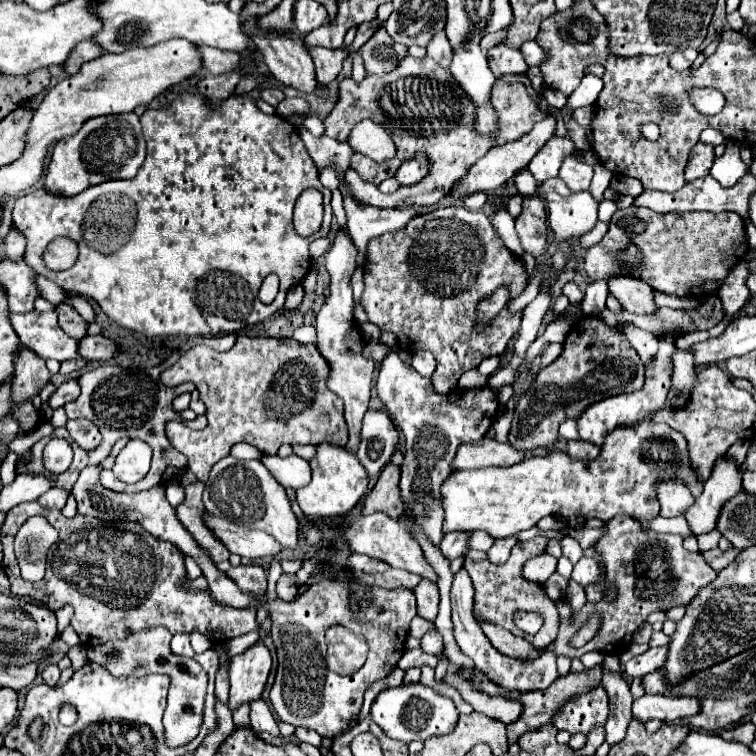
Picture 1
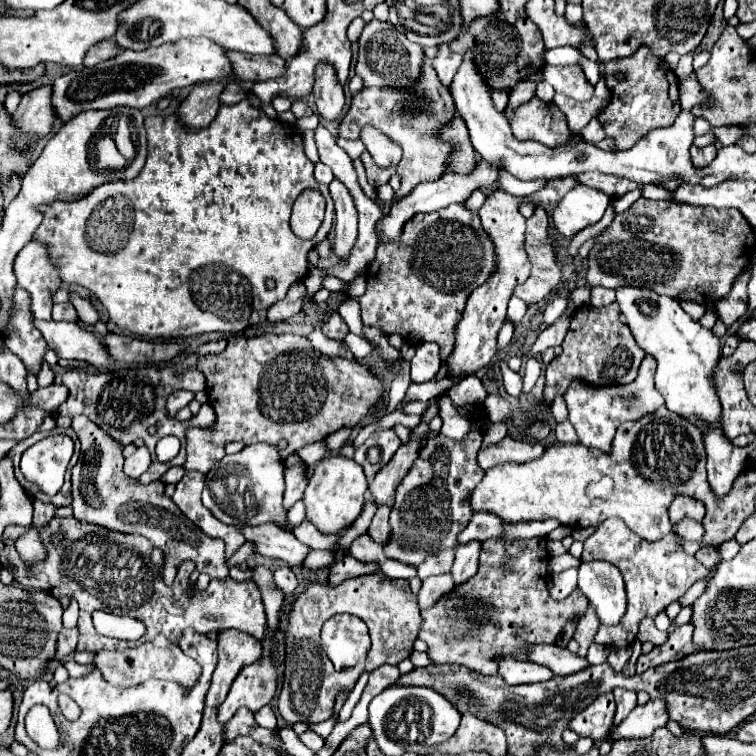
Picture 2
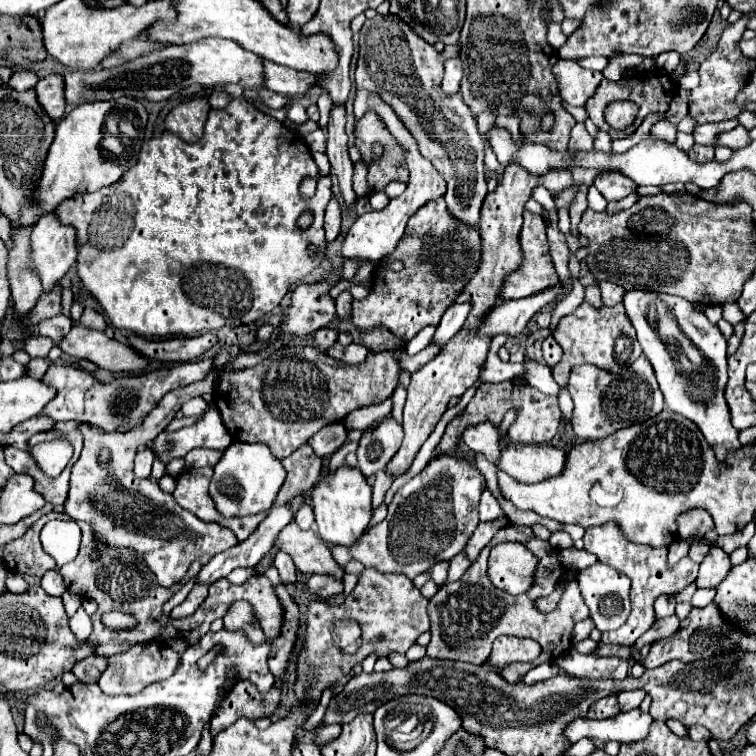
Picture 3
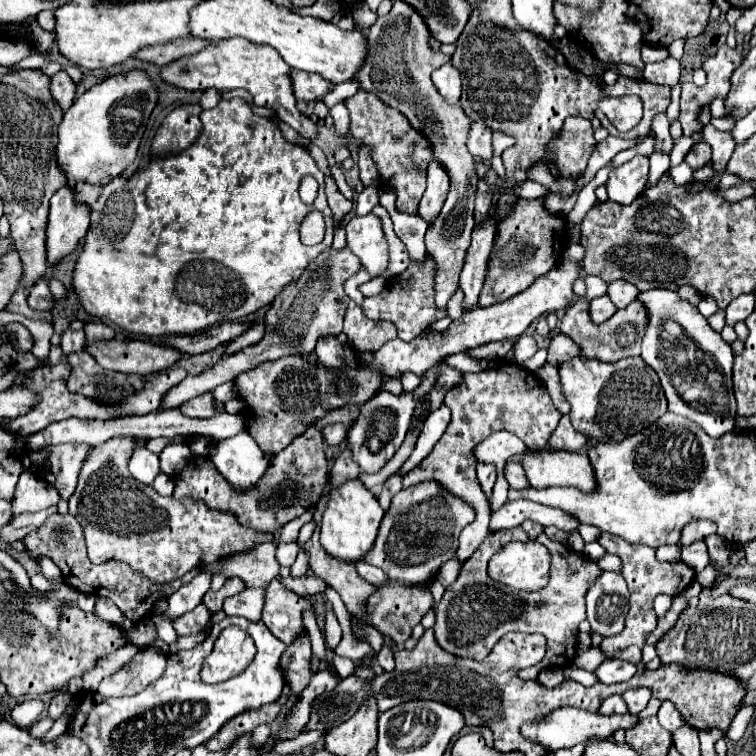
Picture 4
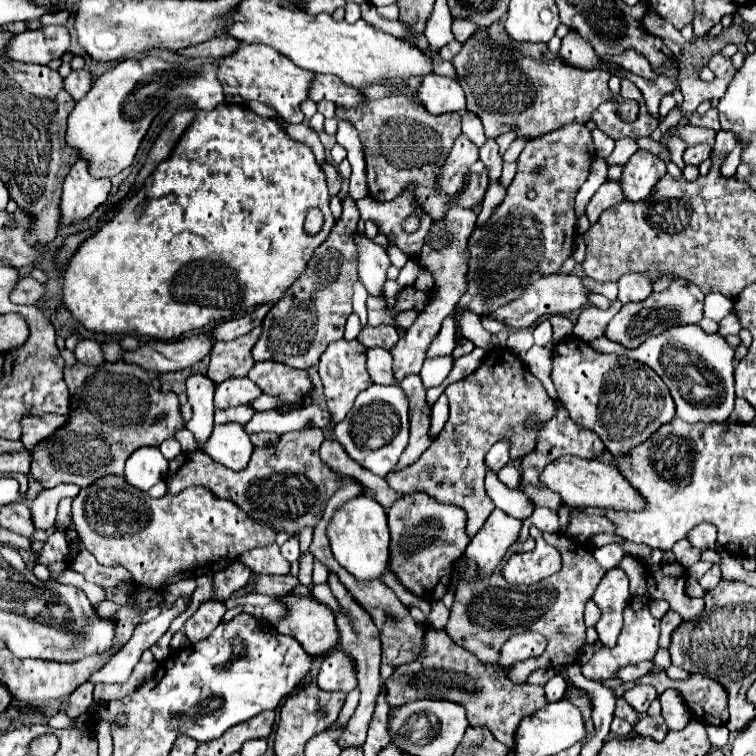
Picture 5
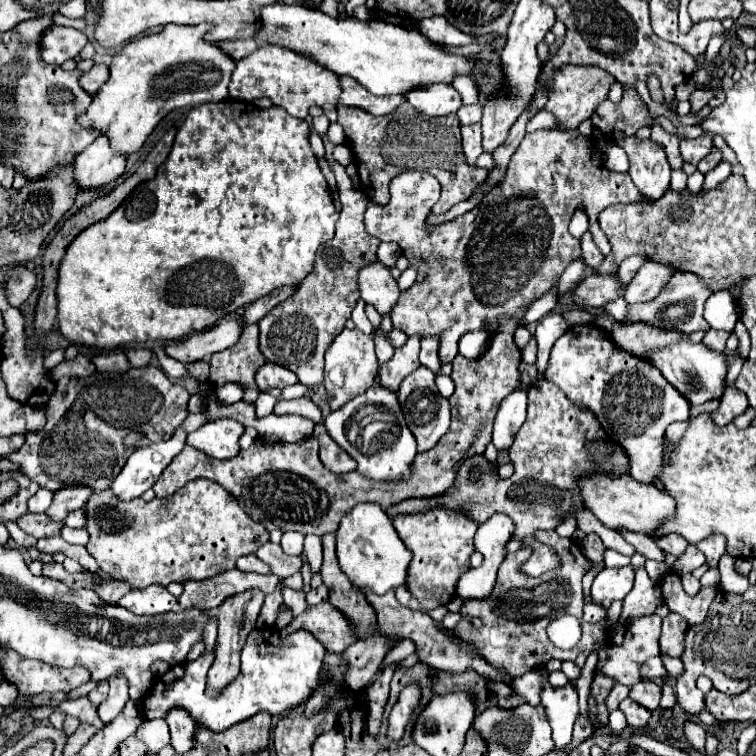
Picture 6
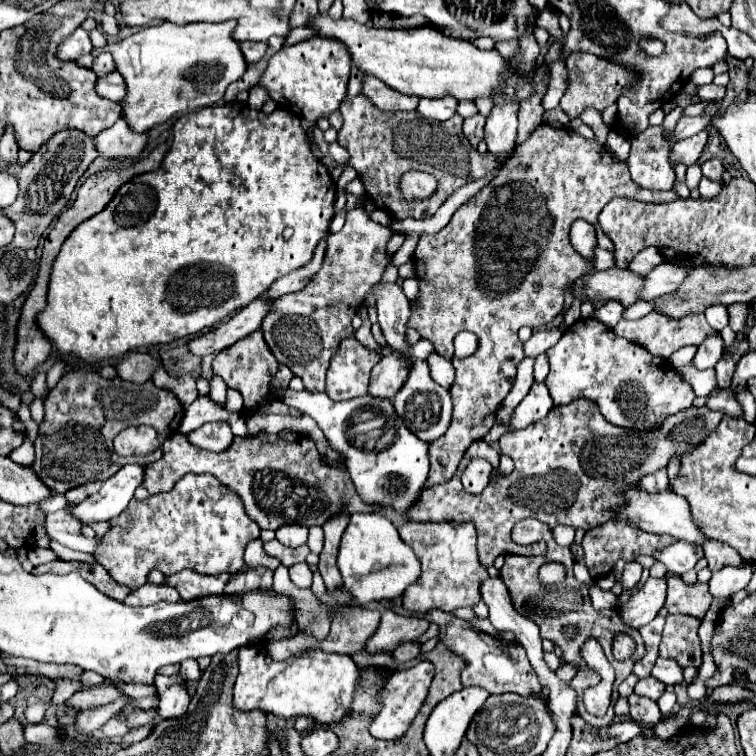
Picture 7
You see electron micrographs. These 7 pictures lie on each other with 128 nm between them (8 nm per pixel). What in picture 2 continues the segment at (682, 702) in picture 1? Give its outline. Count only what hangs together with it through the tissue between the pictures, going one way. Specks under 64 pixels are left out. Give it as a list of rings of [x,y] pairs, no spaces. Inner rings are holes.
[[[650,700],[644,706],[636,706],[628,718],[624,718],[620,724],[612,726],[608,732],[608,738],[614,740],[636,740],[652,736],[656,728],[664,726],[664,700]]]

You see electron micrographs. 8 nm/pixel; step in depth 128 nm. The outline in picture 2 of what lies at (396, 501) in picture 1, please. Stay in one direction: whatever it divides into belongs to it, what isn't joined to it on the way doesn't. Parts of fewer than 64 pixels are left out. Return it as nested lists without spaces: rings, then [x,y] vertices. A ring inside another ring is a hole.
[[[436,396],[428,402],[426,412],[422,414],[420,424],[410,432],[410,440],[408,444],[402,444],[396,454],[392,456],[392,460],[376,474],[374,482],[370,484],[370,492],[376,504],[394,504],[394,494],[396,494],[396,486],[400,484],[400,480],[408,474],[408,470],[412,468],[412,462],[418,458],[418,452],[426,440],[426,434],[430,432],[428,422],[438,416],[438,400],[442,396]]]

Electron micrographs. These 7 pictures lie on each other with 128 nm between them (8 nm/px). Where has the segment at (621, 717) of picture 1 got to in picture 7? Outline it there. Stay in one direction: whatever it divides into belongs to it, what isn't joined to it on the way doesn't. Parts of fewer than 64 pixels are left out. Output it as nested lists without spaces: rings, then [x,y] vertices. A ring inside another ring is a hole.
[[[652,676],[650,678],[644,678],[644,680],[638,680],[638,684],[634,688],[634,692],[638,696],[648,696],[650,700],[658,700],[664,690],[666,690],[666,686],[660,680],[652,678]]]

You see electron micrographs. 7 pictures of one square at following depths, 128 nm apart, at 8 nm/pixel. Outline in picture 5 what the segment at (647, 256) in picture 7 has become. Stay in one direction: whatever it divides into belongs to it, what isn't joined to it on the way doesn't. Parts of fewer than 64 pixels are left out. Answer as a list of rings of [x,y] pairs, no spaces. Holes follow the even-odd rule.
[[[585,277],[584,285],[593,293],[602,294],[612,301],[617,299],[618,287],[616,282],[600,283],[592,280],[592,278]]]

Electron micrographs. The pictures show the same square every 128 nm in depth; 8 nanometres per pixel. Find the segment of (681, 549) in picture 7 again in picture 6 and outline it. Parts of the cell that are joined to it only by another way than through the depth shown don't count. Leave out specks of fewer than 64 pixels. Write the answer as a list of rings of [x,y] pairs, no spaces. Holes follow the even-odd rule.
[[[622,532],[624,540],[630,542],[642,556],[646,558],[652,558],[652,560],[658,560],[658,562],[664,562],[666,560],[666,552],[662,548],[658,548],[654,544],[654,540],[648,536],[648,534],[636,534],[636,532]],[[688,544],[686,552],[674,560],[672,572],[676,572],[676,574],[682,576],[682,574],[688,574],[688,572],[694,572],[698,566],[702,566],[705,562],[706,558],[704,554],[696,546]]]

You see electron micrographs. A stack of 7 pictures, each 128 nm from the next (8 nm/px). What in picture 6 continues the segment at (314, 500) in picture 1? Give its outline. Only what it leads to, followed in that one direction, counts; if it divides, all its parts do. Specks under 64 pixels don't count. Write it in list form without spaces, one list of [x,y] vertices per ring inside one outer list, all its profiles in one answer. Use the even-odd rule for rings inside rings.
[[[358,504],[348,512],[336,530],[336,552],[342,572],[356,588],[370,588],[376,594],[386,594],[392,588],[404,586],[412,552],[394,532],[392,520],[378,504]]]

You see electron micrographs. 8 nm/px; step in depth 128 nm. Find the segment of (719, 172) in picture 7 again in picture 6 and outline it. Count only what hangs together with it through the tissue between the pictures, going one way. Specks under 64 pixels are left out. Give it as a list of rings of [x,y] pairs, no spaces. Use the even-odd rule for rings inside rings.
[[[714,150],[714,152],[710,152],[700,164],[698,164],[698,170],[702,172],[702,174],[706,174],[706,172],[710,172],[710,170],[714,170],[716,166],[718,166],[718,162],[722,160],[722,154],[718,152],[718,150]]]

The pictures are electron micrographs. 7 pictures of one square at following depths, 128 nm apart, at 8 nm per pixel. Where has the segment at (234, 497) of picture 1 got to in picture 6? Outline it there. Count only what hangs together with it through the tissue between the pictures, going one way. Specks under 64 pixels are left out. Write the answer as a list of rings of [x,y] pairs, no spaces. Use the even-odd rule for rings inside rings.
[[[261,392],[257,401],[254,403],[257,416],[261,418],[273,413],[276,402],[277,400],[272,395]],[[220,418],[220,420],[206,422],[196,432],[188,434],[186,442],[212,458],[226,460],[236,456],[236,452],[240,450],[238,438],[242,432],[244,426],[240,422],[232,418]]]

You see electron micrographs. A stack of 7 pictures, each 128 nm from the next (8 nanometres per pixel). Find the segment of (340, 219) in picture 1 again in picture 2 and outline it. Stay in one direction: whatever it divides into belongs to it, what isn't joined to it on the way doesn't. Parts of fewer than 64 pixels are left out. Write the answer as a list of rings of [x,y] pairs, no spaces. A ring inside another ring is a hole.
[[[318,162],[315,164],[314,176],[320,184],[329,185],[330,182],[334,179],[333,172],[330,167],[323,164],[322,162]]]

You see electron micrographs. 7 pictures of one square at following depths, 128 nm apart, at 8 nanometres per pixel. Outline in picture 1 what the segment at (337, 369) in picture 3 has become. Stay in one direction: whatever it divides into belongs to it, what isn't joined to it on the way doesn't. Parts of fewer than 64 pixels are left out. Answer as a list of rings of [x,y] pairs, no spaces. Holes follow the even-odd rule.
[[[238,336],[236,344],[228,352],[216,352],[208,346],[190,348],[172,368],[162,372],[162,382],[168,386],[178,386],[182,382],[194,382],[200,392],[202,402],[206,402],[208,426],[204,430],[190,430],[181,421],[170,421],[166,434],[176,450],[188,458],[188,470],[202,482],[208,480],[210,468],[224,456],[228,456],[230,446],[236,442],[248,442],[256,446],[262,454],[274,456],[282,444],[334,444],[346,446],[348,426],[344,420],[342,400],[328,390],[326,380],[330,366],[320,356],[320,350],[312,344],[300,344],[294,338],[248,338]]]

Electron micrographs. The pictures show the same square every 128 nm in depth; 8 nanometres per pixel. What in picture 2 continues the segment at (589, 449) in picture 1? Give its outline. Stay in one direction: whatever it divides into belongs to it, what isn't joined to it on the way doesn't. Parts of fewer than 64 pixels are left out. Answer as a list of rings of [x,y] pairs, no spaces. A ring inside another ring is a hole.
[[[568,418],[556,426],[556,438],[558,438],[558,442],[566,442],[566,444],[576,444],[578,442],[574,426],[570,424]]]

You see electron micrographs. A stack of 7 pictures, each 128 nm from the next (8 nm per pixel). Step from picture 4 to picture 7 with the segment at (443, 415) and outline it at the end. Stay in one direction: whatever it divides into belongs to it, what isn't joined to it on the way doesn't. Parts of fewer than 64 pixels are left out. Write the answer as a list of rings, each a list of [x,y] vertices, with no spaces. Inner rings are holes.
[[[432,352],[428,356],[428,366],[432,372],[432,380],[438,382],[442,388],[450,388],[454,382],[454,366],[452,360],[440,356],[438,352]]]

